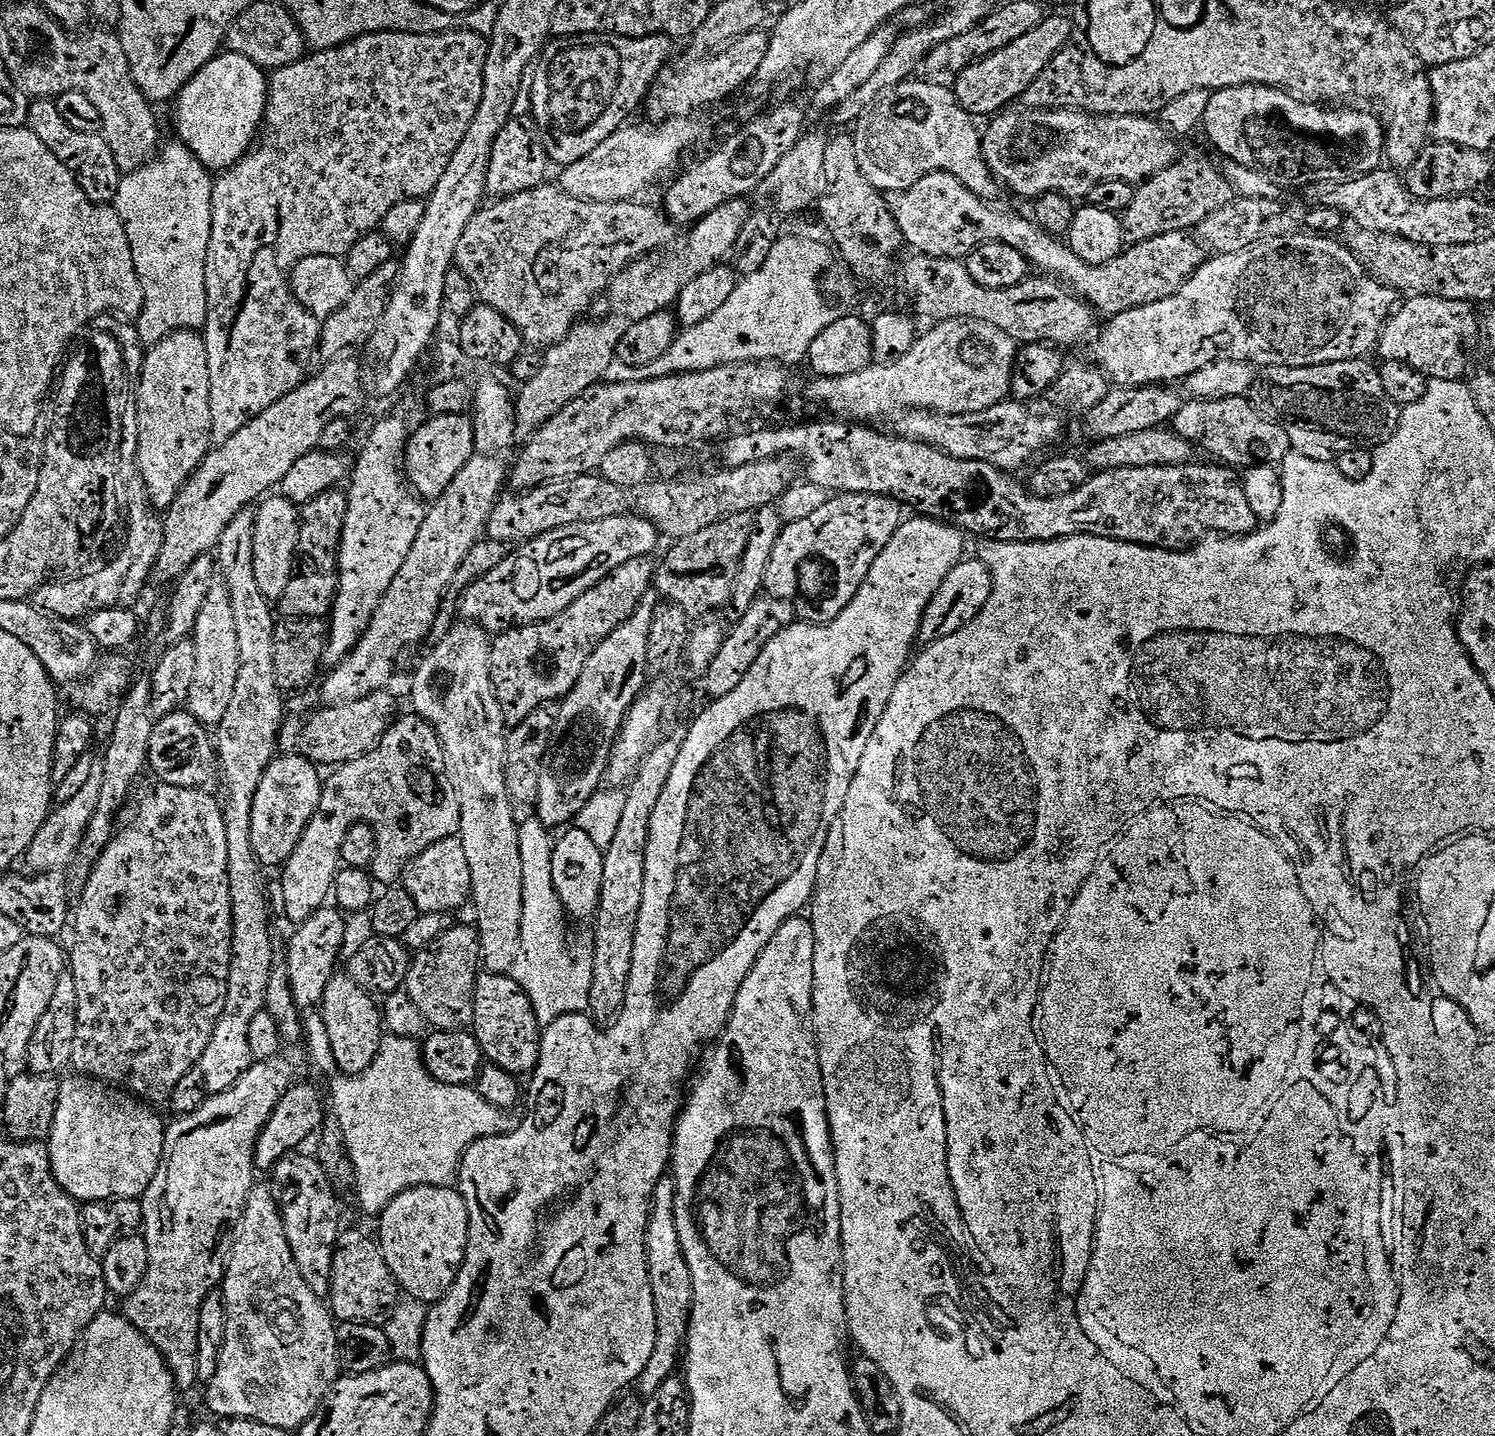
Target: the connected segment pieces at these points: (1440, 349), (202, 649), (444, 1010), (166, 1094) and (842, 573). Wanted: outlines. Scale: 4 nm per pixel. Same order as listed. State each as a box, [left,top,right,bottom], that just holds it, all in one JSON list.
[[1378,296,1478,380],[186,574,241,728],[406,924,482,1032],[70,783,232,1106],[763,492,900,624]]

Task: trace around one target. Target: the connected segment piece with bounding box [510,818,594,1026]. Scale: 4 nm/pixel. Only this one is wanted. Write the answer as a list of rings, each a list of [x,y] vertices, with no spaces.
[[[533,818],[520,825],[518,850],[522,854],[522,934],[518,958],[514,962],[510,975],[518,986],[528,995],[532,1003],[537,1022],[541,1026],[553,1024],[558,1018],[575,1012],[588,1012],[590,1002],[590,982],[594,982],[594,954],[591,939],[579,940],[568,933],[569,917],[552,885],[552,849],[554,840],[549,829]]]

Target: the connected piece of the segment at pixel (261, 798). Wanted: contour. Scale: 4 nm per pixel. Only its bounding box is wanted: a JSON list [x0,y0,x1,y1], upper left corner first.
[250,754,322,869]

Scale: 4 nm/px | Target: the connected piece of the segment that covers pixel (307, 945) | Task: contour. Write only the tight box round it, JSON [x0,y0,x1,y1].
[288,906,348,1010]

